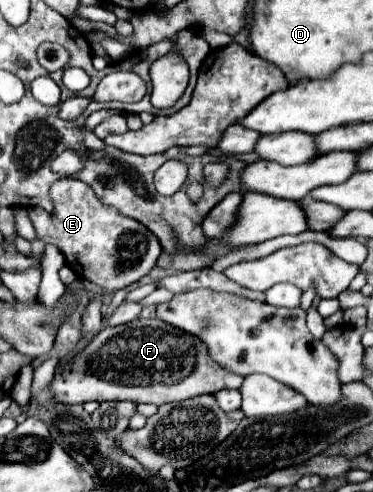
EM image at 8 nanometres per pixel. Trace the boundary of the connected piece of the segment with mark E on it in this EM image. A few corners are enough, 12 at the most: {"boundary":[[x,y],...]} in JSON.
{"boundary":[[86,183],[52,185],[52,215],[30,207],[38,239],[78,277],[122,289],[162,247]]}

